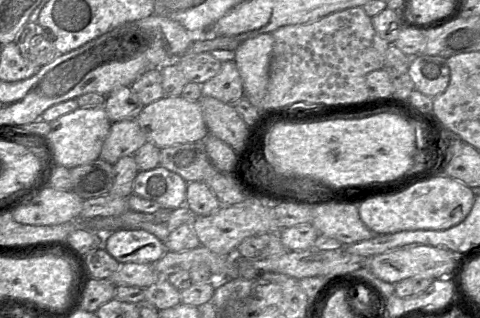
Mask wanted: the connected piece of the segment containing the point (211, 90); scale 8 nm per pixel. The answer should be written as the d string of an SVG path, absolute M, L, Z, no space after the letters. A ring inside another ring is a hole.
M234 60L222 62L216 76L201 84L202 95L233 103L244 96L243 83Z

